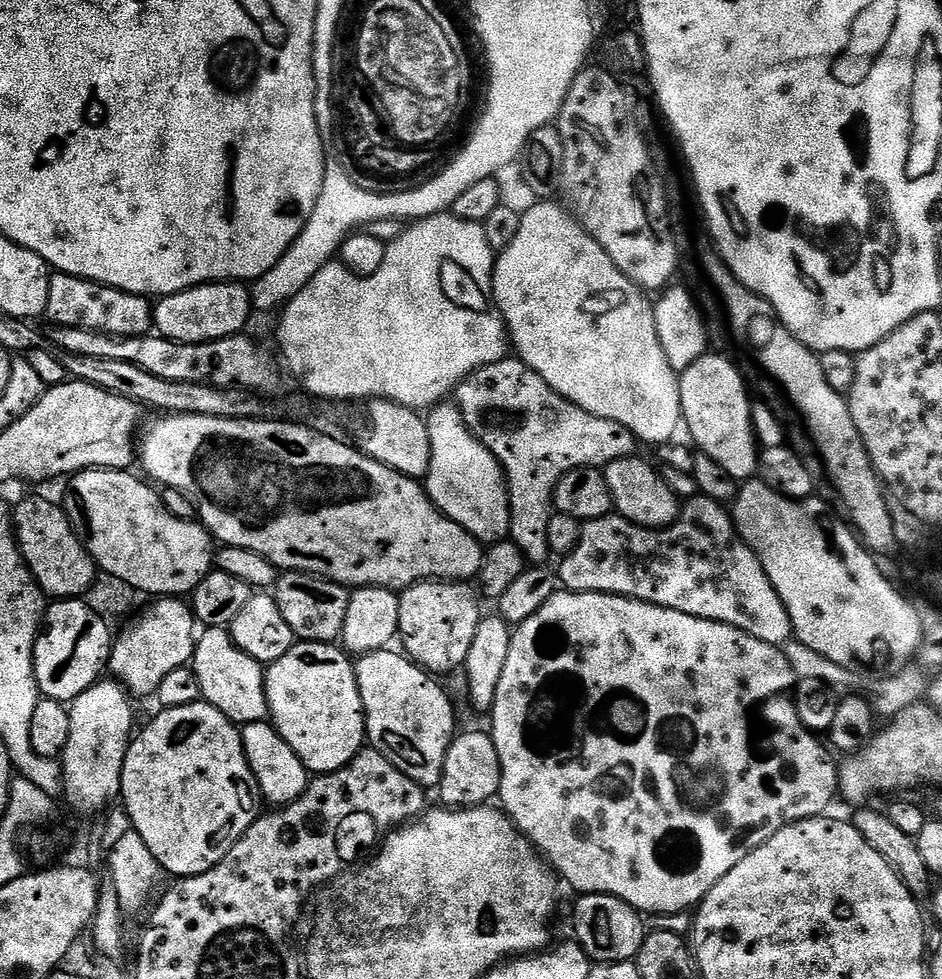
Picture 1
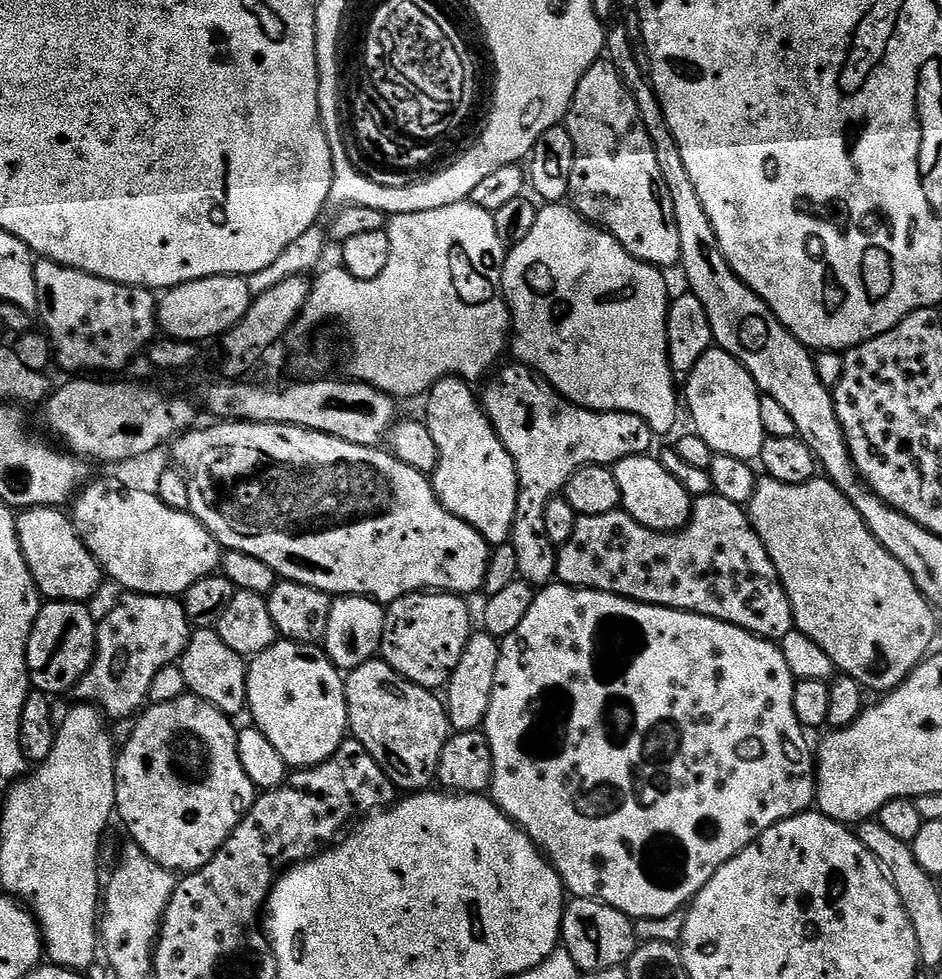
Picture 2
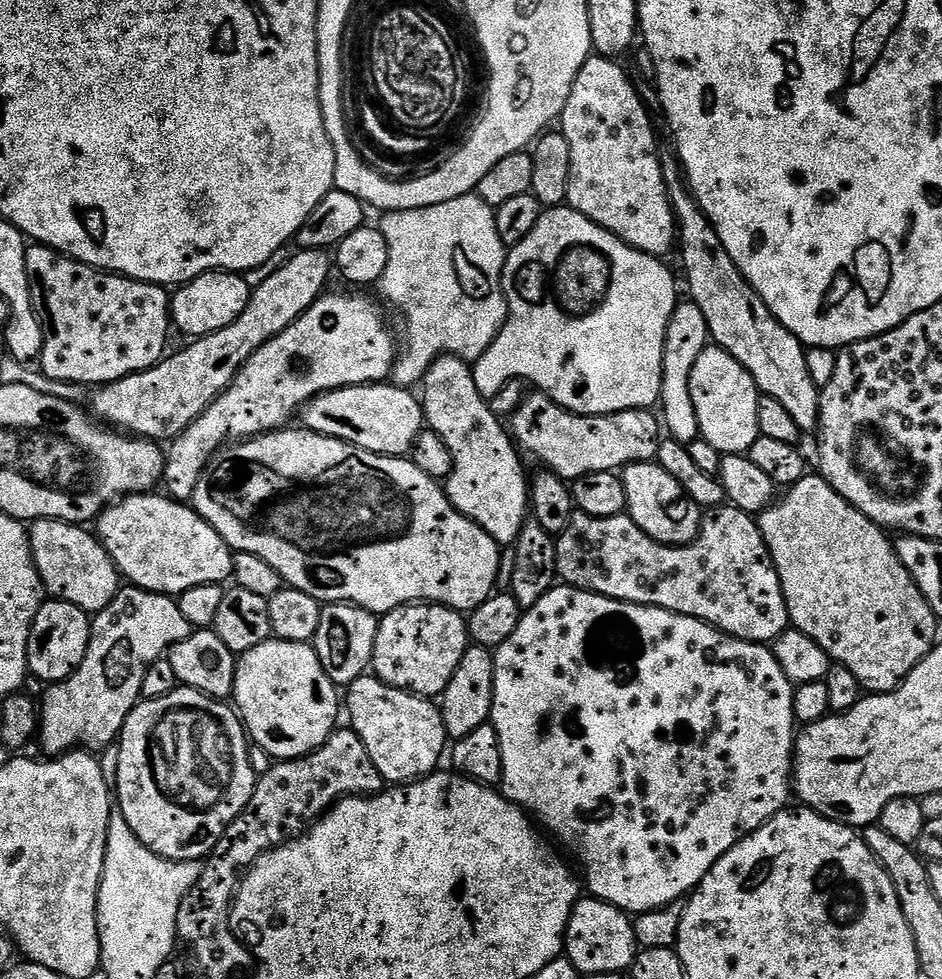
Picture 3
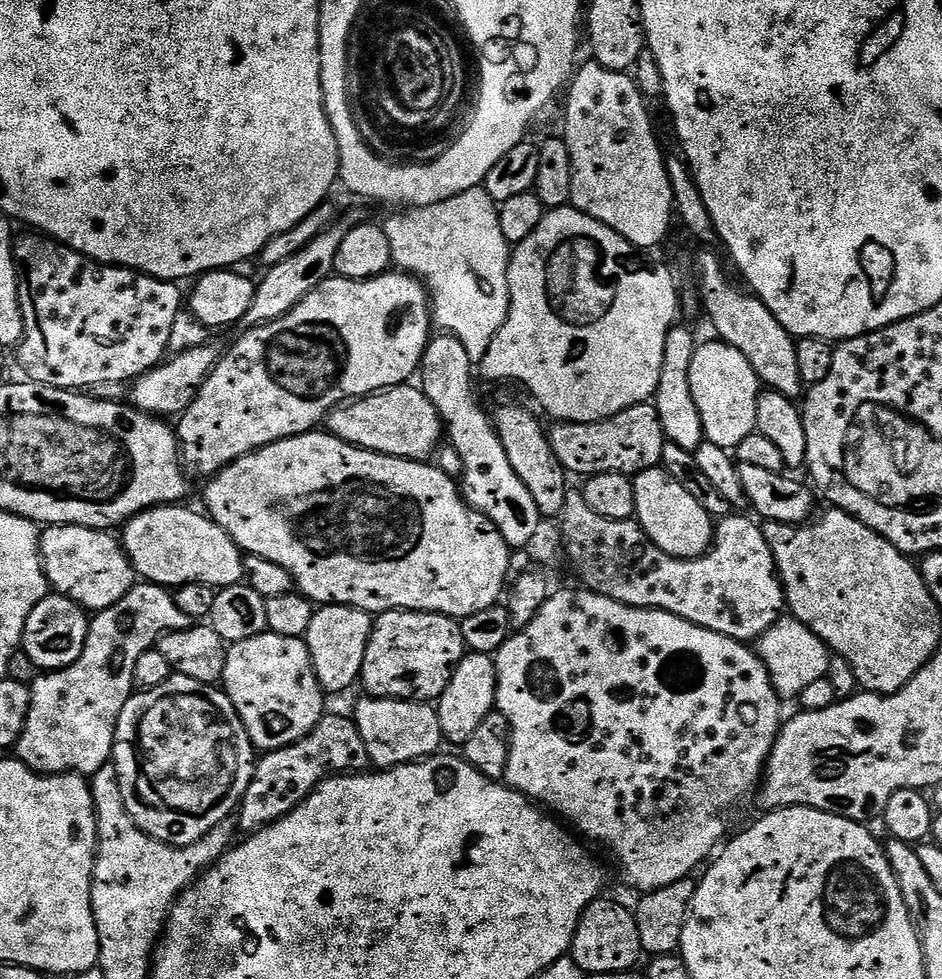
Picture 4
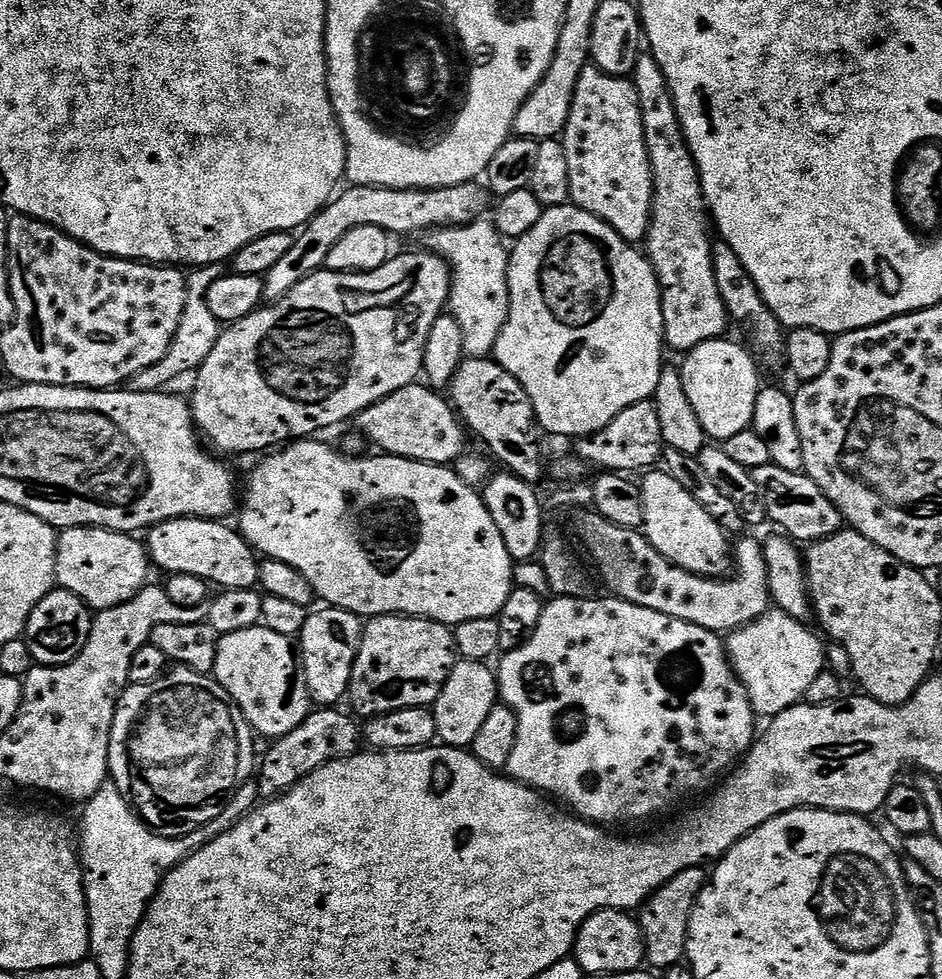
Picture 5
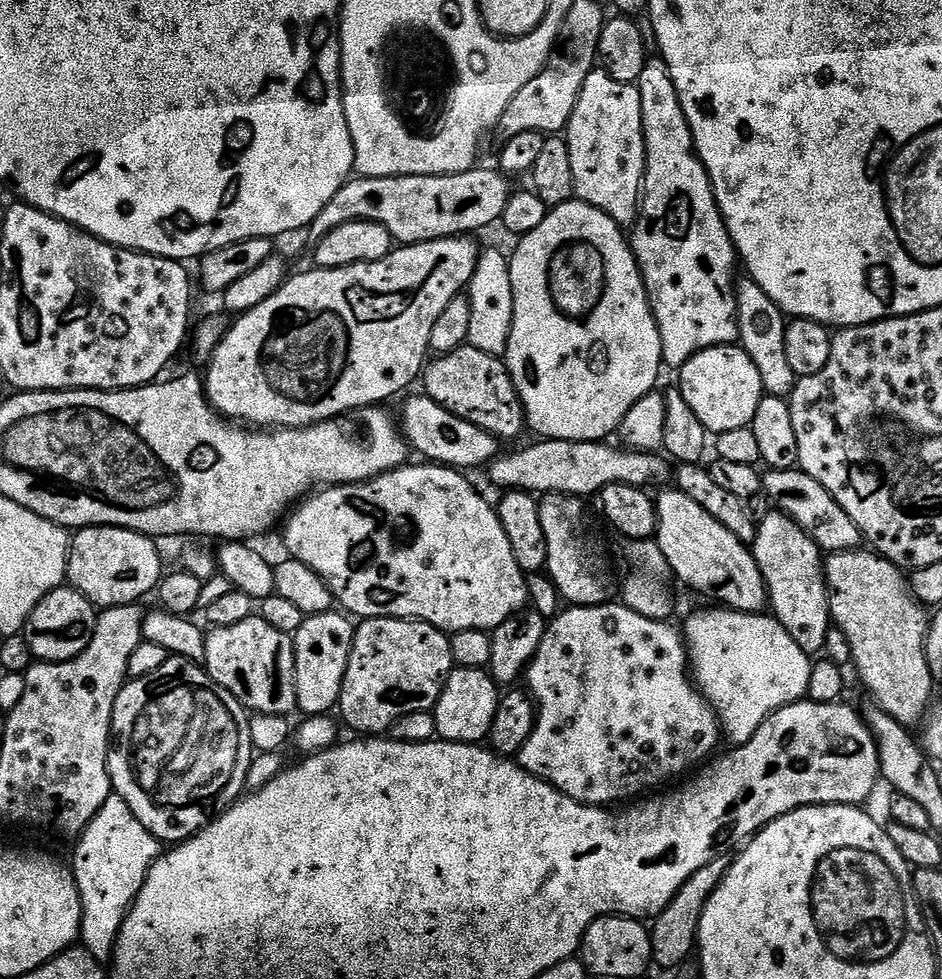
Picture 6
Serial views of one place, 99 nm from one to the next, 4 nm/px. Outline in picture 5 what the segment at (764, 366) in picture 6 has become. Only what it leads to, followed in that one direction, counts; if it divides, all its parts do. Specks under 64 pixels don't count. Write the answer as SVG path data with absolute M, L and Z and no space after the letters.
M717 239L712 246L712 261L714 262L714 282L718 286L718 294L722 294L722 302L726 306L729 317L735 323L737 320L752 335L753 342L760 347L761 357L764 355L772 364L781 363L784 360L786 329L770 310L770 306L766 306L762 298L762 290L758 290L758 282L750 278L750 270L742 266L742 258L738 258L734 250L730 250L725 240Z

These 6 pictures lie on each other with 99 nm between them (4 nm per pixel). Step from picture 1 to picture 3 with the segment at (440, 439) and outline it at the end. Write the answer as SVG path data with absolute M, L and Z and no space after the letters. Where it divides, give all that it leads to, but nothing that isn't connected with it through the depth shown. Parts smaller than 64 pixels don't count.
M440 356L422 373L422 380L424 380L422 403L424 405L424 418L427 427L444 439L452 455L452 472L448 475L446 481L446 491L448 493L449 502L451 502L467 520L473 520L479 528L486 530L486 534L490 534L490 538L494 538L496 544L501 546L515 545L518 534L524 525L524 521L529 519L530 516L530 480L527 475L524 477L524 468L520 465L522 456L510 435L509 429L505 427L505 425L504 428L500 425L499 418L492 413L493 405L489 403L489 401L484 400L482 394L478 394L478 386L474 386L474 374L472 373L472 364L469 363L469 361L461 360L459 356Z

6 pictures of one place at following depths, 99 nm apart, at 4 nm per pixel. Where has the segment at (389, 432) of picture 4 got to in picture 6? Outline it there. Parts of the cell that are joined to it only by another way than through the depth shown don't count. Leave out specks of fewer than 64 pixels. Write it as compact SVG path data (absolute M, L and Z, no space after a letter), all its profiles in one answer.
M427 394L412 396L404 404L400 416L398 412L398 424L404 433L404 439L408 441L408 447L417 457L425 461L455 468L457 470L469 470L486 466L501 451L501 441L497 440L486 430L466 422L455 416L449 408L444 408L438 402L434 402Z

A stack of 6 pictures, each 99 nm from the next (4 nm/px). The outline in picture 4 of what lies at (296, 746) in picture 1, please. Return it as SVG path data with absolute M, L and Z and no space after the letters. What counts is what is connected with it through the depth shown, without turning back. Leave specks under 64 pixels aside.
M266 631L258 634L258 638L246 638L246 642L231 645L222 690L230 698L238 718L242 718L253 749L261 753L306 738L326 714L326 693L314 674L307 643L301 638L282 638Z

